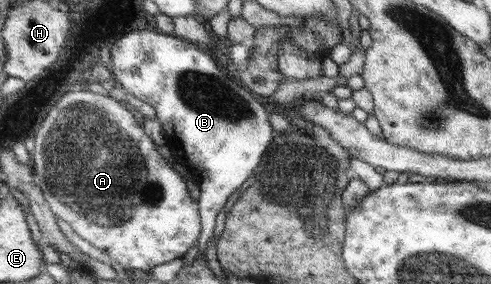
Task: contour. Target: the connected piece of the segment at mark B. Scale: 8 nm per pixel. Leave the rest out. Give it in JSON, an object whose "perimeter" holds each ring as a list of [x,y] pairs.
{"perimeter":[[[135,30],[119,40],[110,48],[113,75],[128,93],[151,105],[156,111],[156,119],[162,124],[167,138],[166,148],[192,171],[200,188],[199,208],[202,211],[202,236],[196,256],[205,259],[207,242],[213,236],[215,217],[225,206],[229,196],[239,189],[259,166],[261,156],[270,148],[273,127],[265,106],[261,106],[251,92],[241,88],[235,80],[221,72],[217,62],[205,54],[195,44],[151,30]]]}

